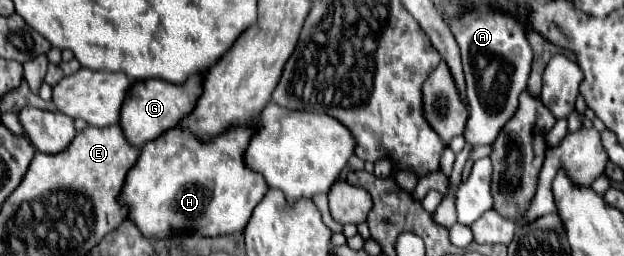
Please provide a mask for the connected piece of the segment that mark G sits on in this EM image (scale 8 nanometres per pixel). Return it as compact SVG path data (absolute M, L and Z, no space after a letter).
M197 73L185 81L185 85L173 85L161 79L149 79L149 81L135 81L133 87L129 89L123 109L121 109L121 127L127 137L127 141L135 147L143 147L145 143L157 139L161 133L167 129L175 127L189 109L193 109L193 101L201 95L201 77L205 73Z

